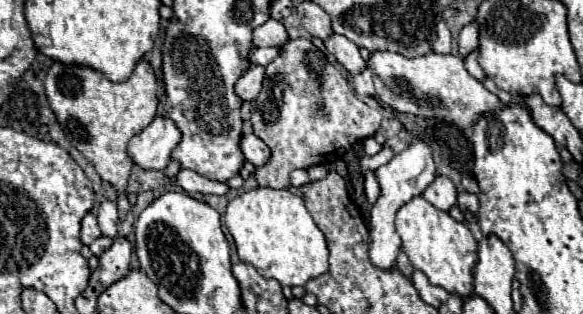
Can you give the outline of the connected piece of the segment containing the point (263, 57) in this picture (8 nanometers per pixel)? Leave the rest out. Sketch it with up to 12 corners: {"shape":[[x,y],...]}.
{"shape":[[280,47],[252,49],[250,65],[266,67],[278,57]]}

